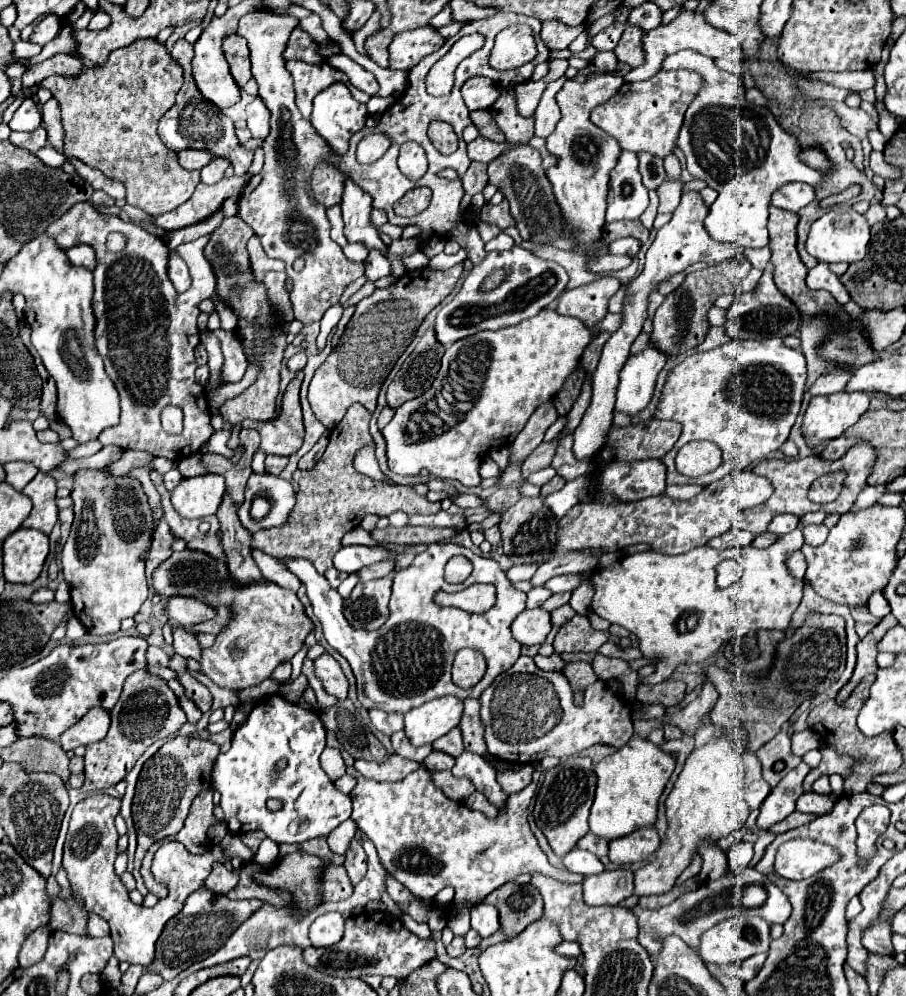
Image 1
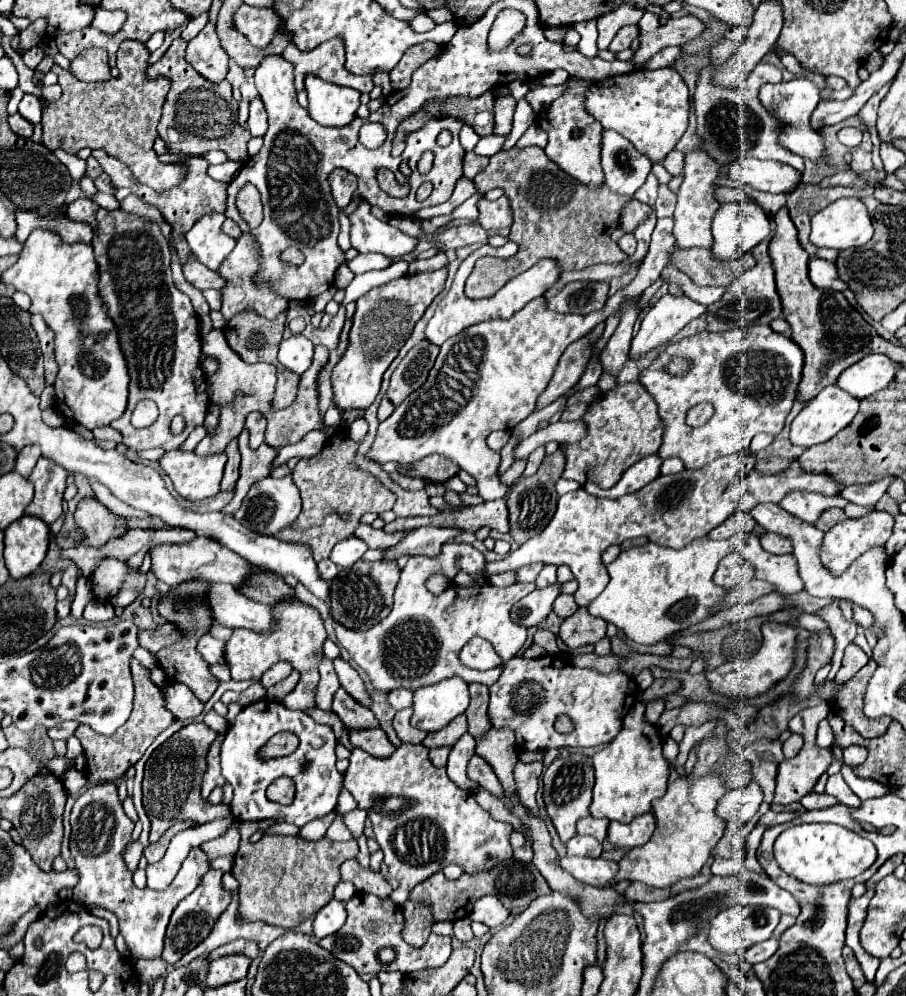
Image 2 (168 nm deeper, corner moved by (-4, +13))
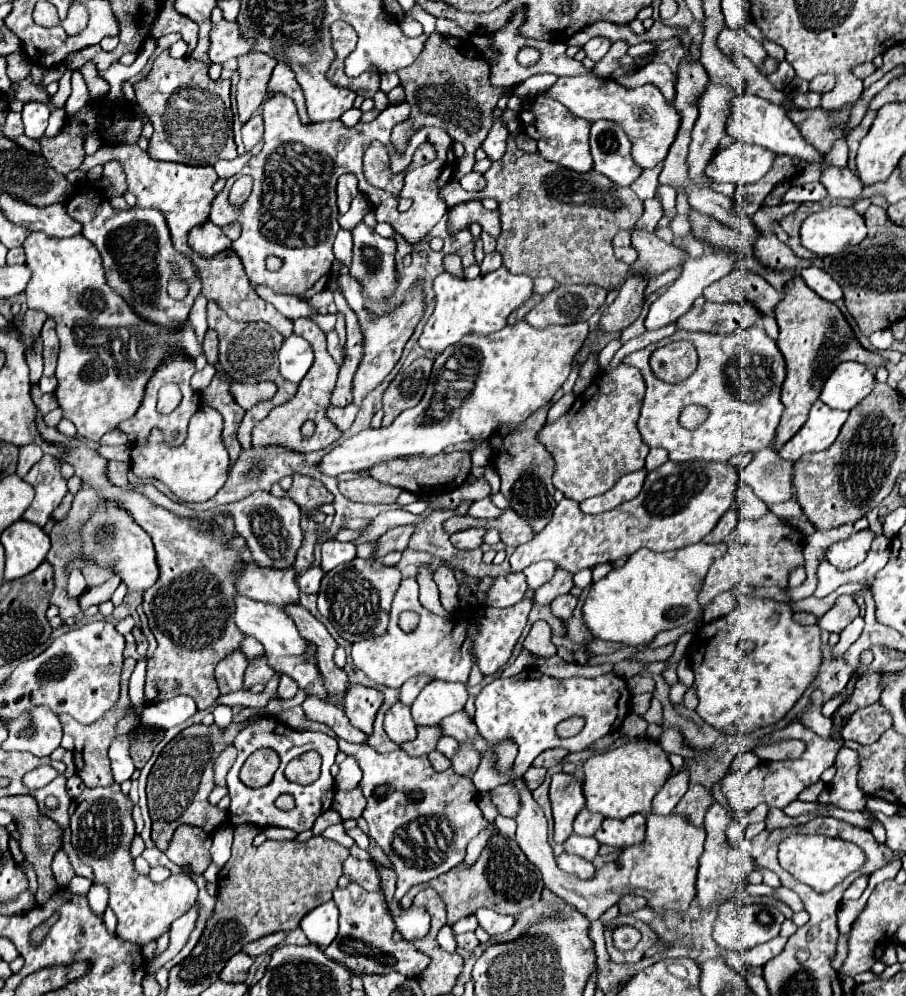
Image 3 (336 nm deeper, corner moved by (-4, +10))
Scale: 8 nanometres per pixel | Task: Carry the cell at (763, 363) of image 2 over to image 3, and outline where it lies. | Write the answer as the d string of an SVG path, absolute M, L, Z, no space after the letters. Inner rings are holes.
M755 325L737 329L731 335L679 331L659 343L627 355L625 363L637 367L647 383L639 417L641 437L649 447L667 449L671 461L729 461L739 453L771 447L775 429L783 415L781 387L787 377L787 369L783 353L779 353L777 343L765 333L763 327ZM679 339L687 339L695 345L699 353L697 371L681 383L657 381L649 367L651 353ZM687 403L709 409L709 419L695 431L687 431L679 425L679 415Z

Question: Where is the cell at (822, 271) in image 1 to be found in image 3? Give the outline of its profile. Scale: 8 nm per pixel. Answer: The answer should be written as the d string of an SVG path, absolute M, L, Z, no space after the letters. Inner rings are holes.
M815 265L803 269L801 271L801 277L803 277L803 281L807 283L809 289L813 289L819 297L823 297L827 301L837 301L837 299L843 297L841 285L835 283L829 273L825 273L823 269L819 269Z

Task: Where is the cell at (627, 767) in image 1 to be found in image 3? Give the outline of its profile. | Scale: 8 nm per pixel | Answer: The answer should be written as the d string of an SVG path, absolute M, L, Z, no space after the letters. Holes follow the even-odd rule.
M633 739L623 743L621 747L593 755L585 761L583 773L583 793L587 799L587 809L593 813L601 813L611 819L625 819L635 813L647 815L651 811L653 797L661 791L665 781L669 779L673 767L669 763L669 755L661 749L657 741L651 739Z

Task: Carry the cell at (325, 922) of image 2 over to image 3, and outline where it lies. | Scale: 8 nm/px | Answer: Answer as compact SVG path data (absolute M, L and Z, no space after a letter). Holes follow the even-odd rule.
M329 901L309 911L299 927L305 931L311 943L327 947L337 935L337 919L339 919L339 911L335 909L335 903Z

